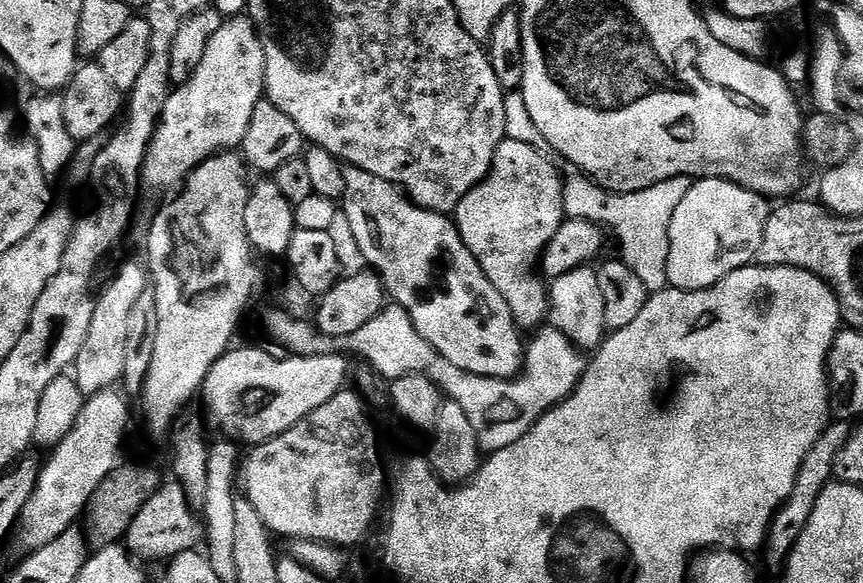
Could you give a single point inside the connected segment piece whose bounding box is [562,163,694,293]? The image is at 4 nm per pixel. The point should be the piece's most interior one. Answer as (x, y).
(640, 220)

